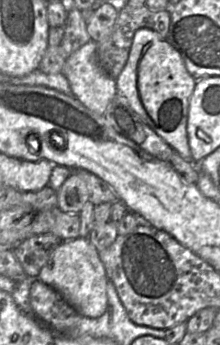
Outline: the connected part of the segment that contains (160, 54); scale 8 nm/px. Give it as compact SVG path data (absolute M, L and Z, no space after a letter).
M148 28L137 30L133 37L128 60L115 79L117 95L126 99L132 110L150 126L182 158L191 161L187 136L187 121L190 97L197 80L188 72L180 53L160 35Z

